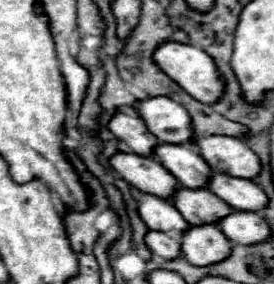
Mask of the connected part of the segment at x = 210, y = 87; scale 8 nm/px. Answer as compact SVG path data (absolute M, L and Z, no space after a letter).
M164 40L162 44L156 46L152 60L160 66L162 72L166 72L180 88L184 88L196 100L204 104L214 104L214 100L222 96L222 80L218 80L218 72L214 72L214 60L210 60L210 56L204 50L200 50L198 46Z

